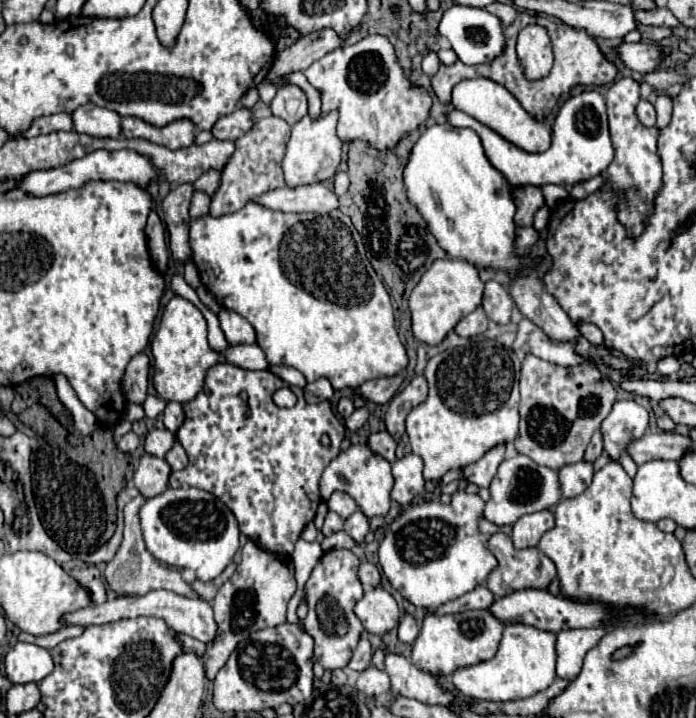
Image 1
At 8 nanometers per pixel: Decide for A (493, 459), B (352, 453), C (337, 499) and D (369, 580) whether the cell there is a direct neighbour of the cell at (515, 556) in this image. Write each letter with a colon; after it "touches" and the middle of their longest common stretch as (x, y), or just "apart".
A: apart
B: apart
C: apart
D: apart

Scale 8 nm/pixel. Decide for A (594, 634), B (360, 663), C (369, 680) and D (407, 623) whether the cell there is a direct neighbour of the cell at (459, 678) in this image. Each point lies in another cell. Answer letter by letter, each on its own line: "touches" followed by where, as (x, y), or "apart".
A: touches (555, 655)
B: apart
C: apart
D: apart

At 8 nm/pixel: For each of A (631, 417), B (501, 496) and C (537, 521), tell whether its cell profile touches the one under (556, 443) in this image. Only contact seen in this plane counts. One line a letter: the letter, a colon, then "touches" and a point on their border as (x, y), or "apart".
A: touches (608, 413)
B: touches (538, 463)
C: apart

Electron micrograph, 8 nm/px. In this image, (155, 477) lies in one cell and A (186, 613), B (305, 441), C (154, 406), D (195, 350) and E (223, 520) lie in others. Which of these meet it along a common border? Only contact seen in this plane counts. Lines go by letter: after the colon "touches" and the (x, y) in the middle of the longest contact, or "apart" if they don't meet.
A: apart
B: touches (169, 478)
C: apart
D: apart
E: touches (158, 493)

